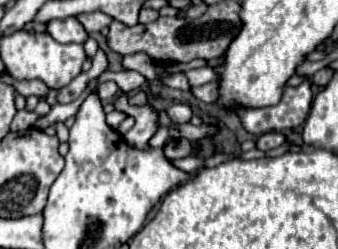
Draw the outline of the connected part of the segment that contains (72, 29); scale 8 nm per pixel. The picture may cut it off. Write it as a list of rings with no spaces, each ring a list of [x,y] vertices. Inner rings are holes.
[[[66,17],[60,21],[48,23],[48,33],[60,43],[84,43],[88,39],[86,29],[76,17]]]

